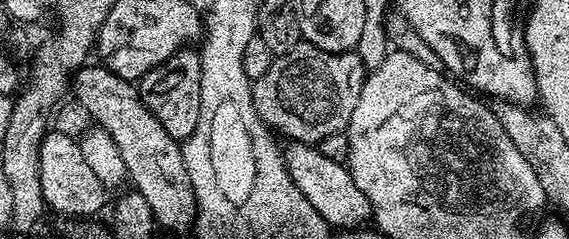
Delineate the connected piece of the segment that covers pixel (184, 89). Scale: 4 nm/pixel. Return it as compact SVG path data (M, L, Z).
M185 47L178 50L166 63L154 67L138 82L140 100L152 112L154 119L166 127L166 135L178 142L185 142L198 127L200 118L200 92L202 91L202 63L195 48Z

